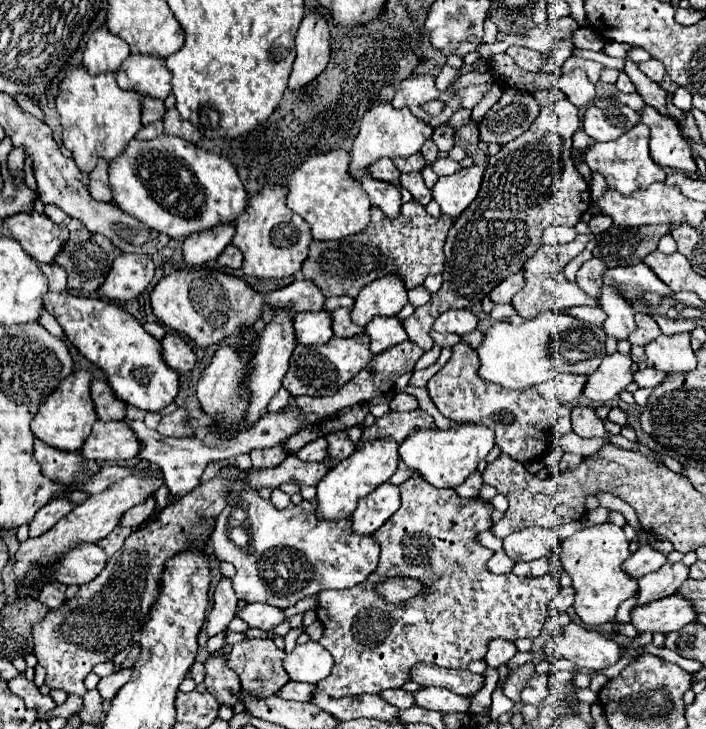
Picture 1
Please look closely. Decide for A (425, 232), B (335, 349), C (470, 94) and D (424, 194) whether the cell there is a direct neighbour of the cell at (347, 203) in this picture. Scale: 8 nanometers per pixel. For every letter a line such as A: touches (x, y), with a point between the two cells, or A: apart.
A: touches (349, 235)
B: apart
C: apart
D: apart

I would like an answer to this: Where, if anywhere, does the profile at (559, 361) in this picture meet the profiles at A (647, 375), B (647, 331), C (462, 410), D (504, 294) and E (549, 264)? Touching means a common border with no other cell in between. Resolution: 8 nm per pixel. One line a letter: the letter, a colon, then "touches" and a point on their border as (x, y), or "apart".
A: apart
B: apart
C: touches (492, 381)
D: apart
E: touches (545, 311)

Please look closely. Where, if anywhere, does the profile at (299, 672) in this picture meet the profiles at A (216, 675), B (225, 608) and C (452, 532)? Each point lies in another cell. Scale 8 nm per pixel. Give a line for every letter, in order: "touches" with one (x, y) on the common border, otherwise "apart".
A: apart
B: apart
C: touches (332, 661)

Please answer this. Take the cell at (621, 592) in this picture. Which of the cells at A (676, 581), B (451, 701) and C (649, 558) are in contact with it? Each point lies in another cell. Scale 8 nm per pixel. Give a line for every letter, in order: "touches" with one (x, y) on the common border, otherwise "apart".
A: touches (638, 586)
B: apart
C: touches (626, 571)

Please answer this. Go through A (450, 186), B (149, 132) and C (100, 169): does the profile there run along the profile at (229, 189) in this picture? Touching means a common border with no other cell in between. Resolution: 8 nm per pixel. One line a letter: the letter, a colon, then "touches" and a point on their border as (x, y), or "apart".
A: apart
B: touches (148, 139)
C: touches (109, 182)

